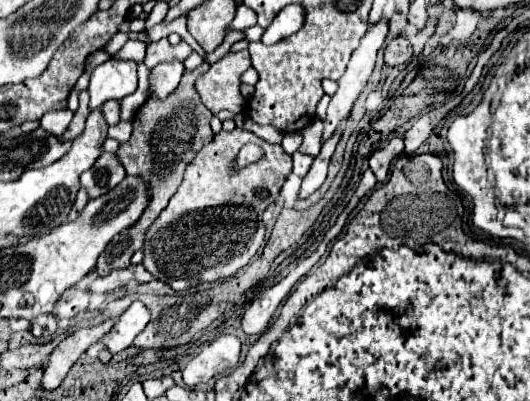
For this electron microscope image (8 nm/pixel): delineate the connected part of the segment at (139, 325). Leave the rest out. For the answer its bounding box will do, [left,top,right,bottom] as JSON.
[104,301,150,353]

